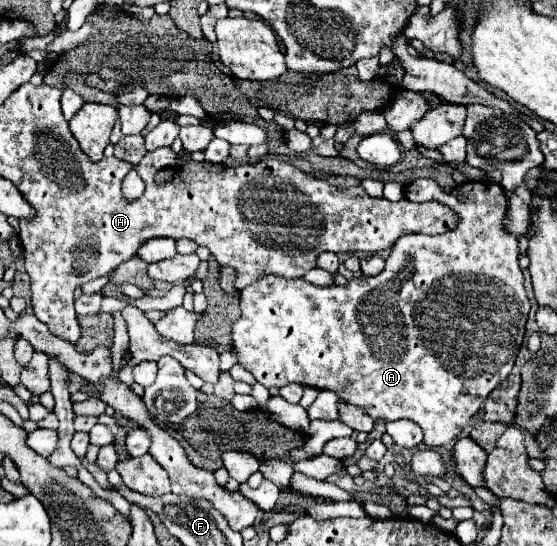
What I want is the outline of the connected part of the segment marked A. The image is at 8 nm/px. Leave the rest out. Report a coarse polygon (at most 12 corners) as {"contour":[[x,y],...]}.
{"contour":[[500,184],[378,276],[240,294],[240,366],[436,448],[512,372],[530,302]]}

